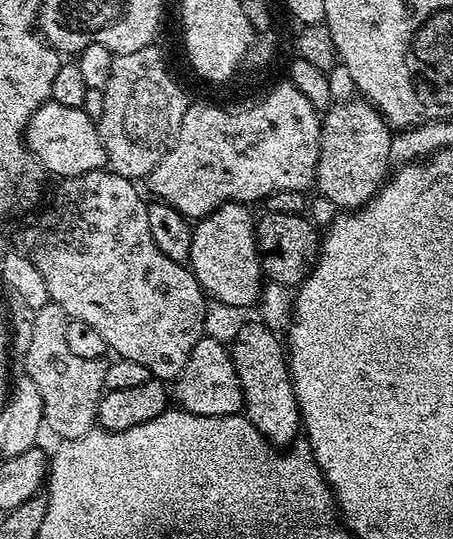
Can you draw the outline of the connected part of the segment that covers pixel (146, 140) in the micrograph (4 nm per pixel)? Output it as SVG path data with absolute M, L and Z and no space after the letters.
M151 44L142 47L142 51L115 54L110 79L103 87L106 103L98 128L106 151L107 168L133 183L139 182L139 177L147 179L154 167L162 163L190 104L183 87L168 70L163 51L156 48Z

